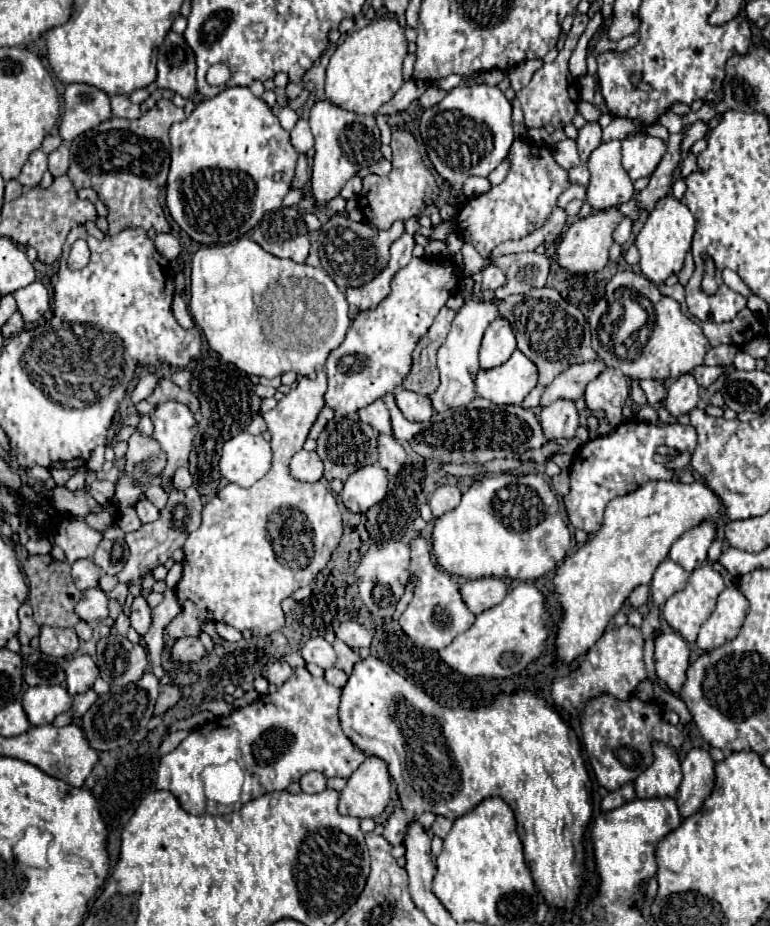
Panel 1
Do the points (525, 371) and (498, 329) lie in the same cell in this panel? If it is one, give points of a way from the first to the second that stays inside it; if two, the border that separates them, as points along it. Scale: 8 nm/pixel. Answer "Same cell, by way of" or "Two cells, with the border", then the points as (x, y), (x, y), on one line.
Two cells, with the border (480, 369), (491, 370), (491, 368), (501, 366), (502, 363), (507, 362), (507, 360), (511, 358), (513, 352), (517, 349)

